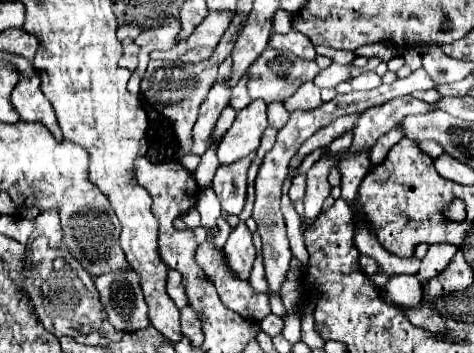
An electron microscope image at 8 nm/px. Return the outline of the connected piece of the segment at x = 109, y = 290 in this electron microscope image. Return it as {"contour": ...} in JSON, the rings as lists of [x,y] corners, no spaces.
{"contour":[[[121,268],[117,274],[97,276],[95,288],[107,318],[117,332],[137,332],[149,326],[147,304],[139,276],[133,268]]]}

